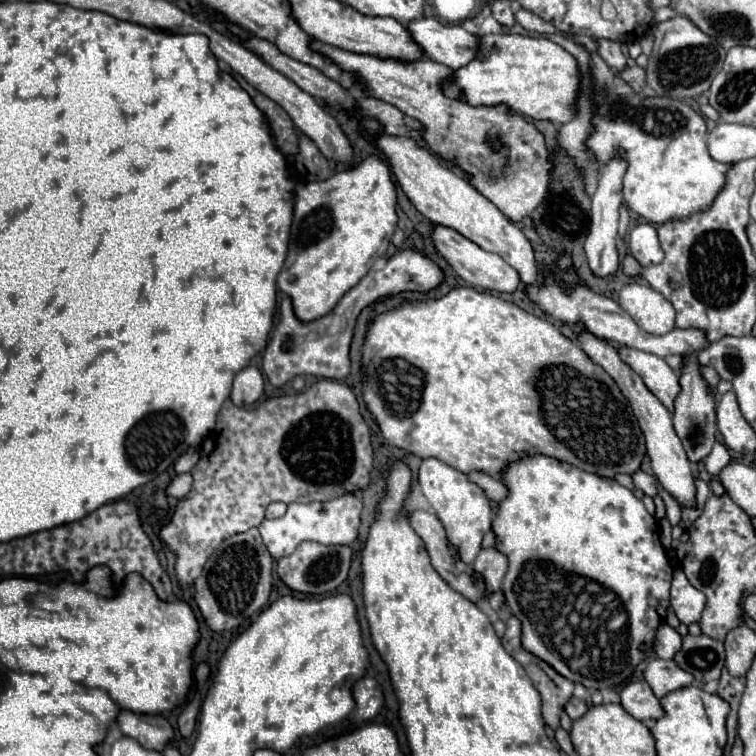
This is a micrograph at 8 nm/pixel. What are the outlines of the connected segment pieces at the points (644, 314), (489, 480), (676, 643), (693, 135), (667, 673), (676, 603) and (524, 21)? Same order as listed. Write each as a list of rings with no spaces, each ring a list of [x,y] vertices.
[[[629,283],[619,291],[619,305],[631,319],[651,335],[665,335],[675,329],[673,305],[655,289],[641,283]]]
[[[469,473],[467,477],[469,477],[473,483],[481,485],[481,489],[485,489],[485,495],[487,495],[489,501],[493,501],[493,503],[501,503],[501,501],[509,495],[507,485],[505,485],[501,479],[497,479],[497,477],[489,477],[487,473]]]
[[[663,623],[659,629],[657,629],[657,639],[655,639],[655,653],[657,655],[677,655],[679,649],[681,649],[681,635],[669,627],[667,623]]]
[[[597,53],[591,55],[595,69],[593,69],[593,83],[595,83],[595,103],[597,113],[593,117],[595,131],[587,139],[587,147],[597,153],[599,163],[607,163],[619,147],[627,153],[629,169],[623,179],[623,199],[627,207],[631,207],[637,215],[651,223],[665,223],[671,219],[689,217],[699,211],[707,211],[715,197],[727,183],[727,171],[733,167],[729,163],[719,163],[709,155],[707,149],[707,125],[701,113],[693,107],[685,105],[683,101],[669,99],[669,97],[649,97],[643,93],[635,93],[627,83],[623,83]]]
[[[653,657],[645,669],[645,681],[651,685],[653,693],[661,699],[675,689],[691,685],[695,677],[685,669],[681,669],[673,659],[667,661],[667,659]]]
[[[677,569],[673,573],[671,607],[673,607],[675,615],[679,617],[679,621],[685,625],[697,623],[705,609],[705,595],[689,583],[683,569]]]
[[[519,9],[515,13],[515,19],[527,31],[537,31],[537,33],[547,33],[547,35],[549,33],[555,33],[555,27],[553,25],[549,25],[547,21],[541,21],[541,17],[537,17],[535,13],[531,13],[527,9]]]

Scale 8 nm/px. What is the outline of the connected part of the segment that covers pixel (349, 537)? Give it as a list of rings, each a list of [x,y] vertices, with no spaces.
[[[341,495],[325,503],[291,503],[287,513],[279,519],[265,519],[259,525],[265,547],[275,559],[281,559],[295,551],[301,541],[317,541],[323,545],[351,545],[357,539],[361,523],[361,501],[355,495]]]

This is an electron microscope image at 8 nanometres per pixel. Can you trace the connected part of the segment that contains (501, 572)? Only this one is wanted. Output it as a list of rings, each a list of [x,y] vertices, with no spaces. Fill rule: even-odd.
[[[495,547],[481,549],[481,553],[477,555],[477,559],[473,563],[473,569],[485,577],[487,591],[493,593],[501,587],[501,581],[507,573],[507,557],[501,551],[497,551]]]

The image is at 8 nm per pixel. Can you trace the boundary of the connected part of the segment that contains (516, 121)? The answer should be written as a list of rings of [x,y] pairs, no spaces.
[[[313,41],[311,47],[331,57],[341,69],[355,71],[361,77],[367,95],[391,103],[405,115],[421,121],[425,125],[425,141],[429,149],[471,173],[475,189],[495,203],[511,221],[521,221],[541,205],[541,201],[545,201],[551,187],[553,163],[549,159],[551,153],[545,145],[543,133],[525,117],[513,115],[507,105],[471,107],[461,99],[443,95],[443,83],[453,81],[453,71],[447,65],[431,59],[415,63],[379,59],[343,51],[321,41]]]

